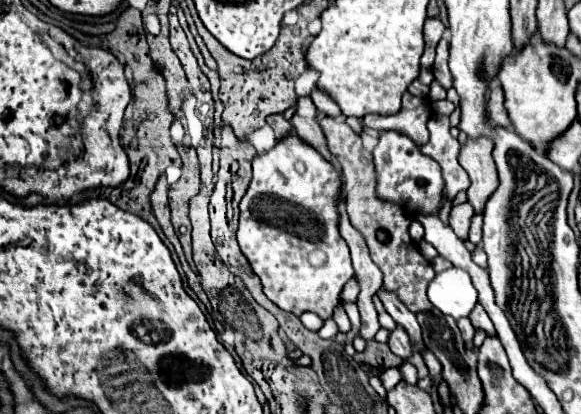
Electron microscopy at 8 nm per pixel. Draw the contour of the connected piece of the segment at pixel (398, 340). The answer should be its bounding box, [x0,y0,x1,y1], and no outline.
[388,327,414,359]

